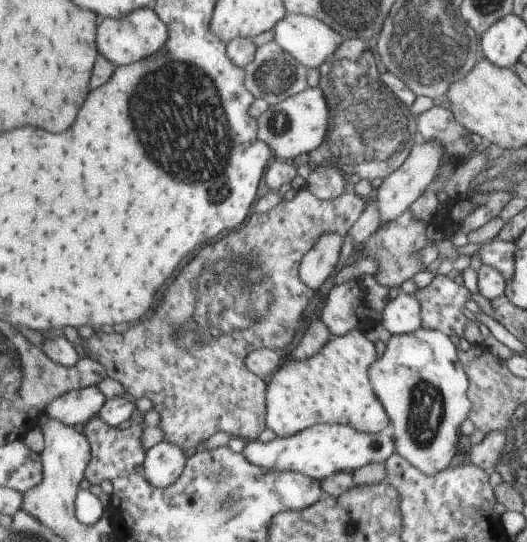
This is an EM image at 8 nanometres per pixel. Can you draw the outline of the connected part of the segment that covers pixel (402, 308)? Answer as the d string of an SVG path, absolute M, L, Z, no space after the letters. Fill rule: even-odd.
M400 292L384 311L382 326L392 335L411 333L422 326L421 306L414 294Z

